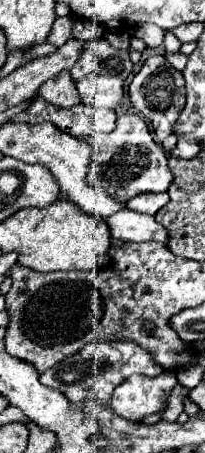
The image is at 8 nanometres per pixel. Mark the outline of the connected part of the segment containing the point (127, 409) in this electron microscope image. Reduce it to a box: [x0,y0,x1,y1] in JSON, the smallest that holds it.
[110,372,176,422]

